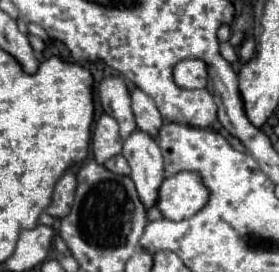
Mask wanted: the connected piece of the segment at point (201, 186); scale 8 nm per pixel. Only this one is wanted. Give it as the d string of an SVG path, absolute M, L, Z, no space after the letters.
M181 171L163 181L157 207L171 221L181 221L195 215L209 201L209 189L195 171Z

